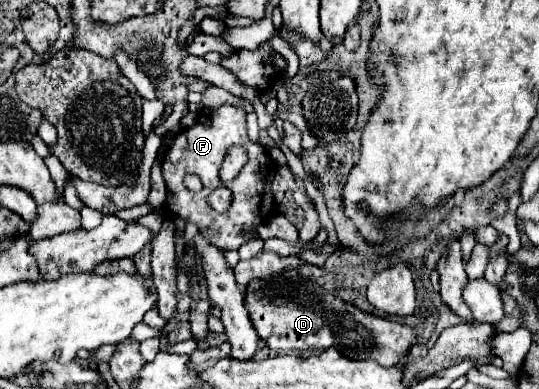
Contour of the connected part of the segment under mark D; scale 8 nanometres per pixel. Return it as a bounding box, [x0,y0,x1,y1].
[246,271,414,367]

